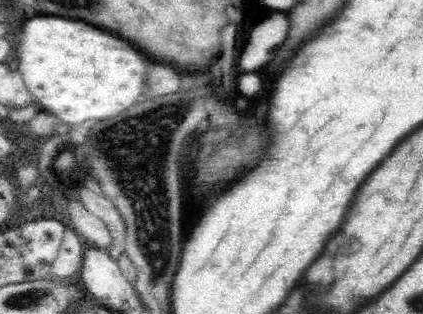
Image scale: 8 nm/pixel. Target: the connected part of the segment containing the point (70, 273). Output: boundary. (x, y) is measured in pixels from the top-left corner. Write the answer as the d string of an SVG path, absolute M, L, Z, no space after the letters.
M71 227L64 230L59 252L54 260L51 276L43 279L64 279L76 277L81 270L84 258L83 244L79 242L75 230Z

